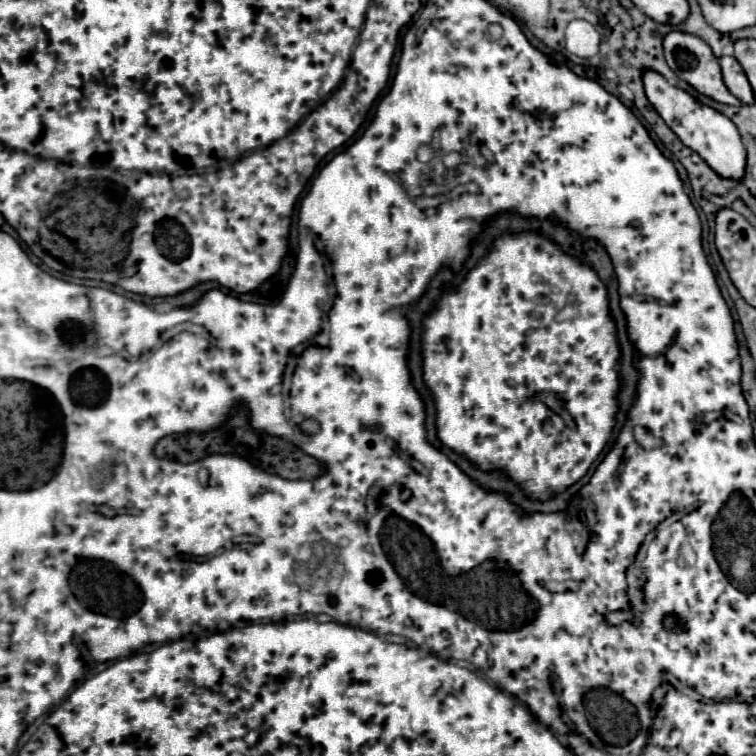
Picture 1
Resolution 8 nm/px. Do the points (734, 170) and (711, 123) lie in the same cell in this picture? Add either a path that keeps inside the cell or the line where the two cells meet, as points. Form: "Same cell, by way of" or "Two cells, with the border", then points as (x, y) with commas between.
Same cell, by way of (734, 144)

